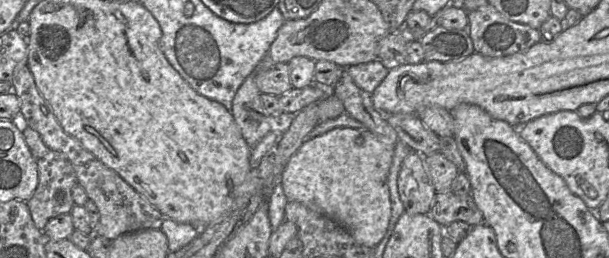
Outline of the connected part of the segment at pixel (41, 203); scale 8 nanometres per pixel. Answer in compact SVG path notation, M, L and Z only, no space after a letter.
M27 126L23 135L38 166L38 186L26 203L35 226L43 231L51 218L71 212L75 205L72 198L72 188L78 184L77 176L67 157L47 147L38 132Z

